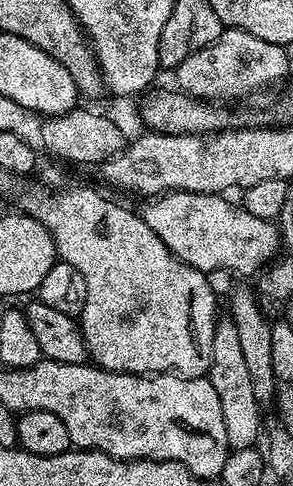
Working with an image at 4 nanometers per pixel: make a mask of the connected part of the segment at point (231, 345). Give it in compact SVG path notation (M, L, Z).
M229 316L222 317L215 328L213 363L207 375L210 384L219 392L219 404L223 404L223 424L227 424L227 444L230 451L248 446L257 446L261 434L261 407L255 400L255 387L247 372L243 347L239 344L239 328Z

